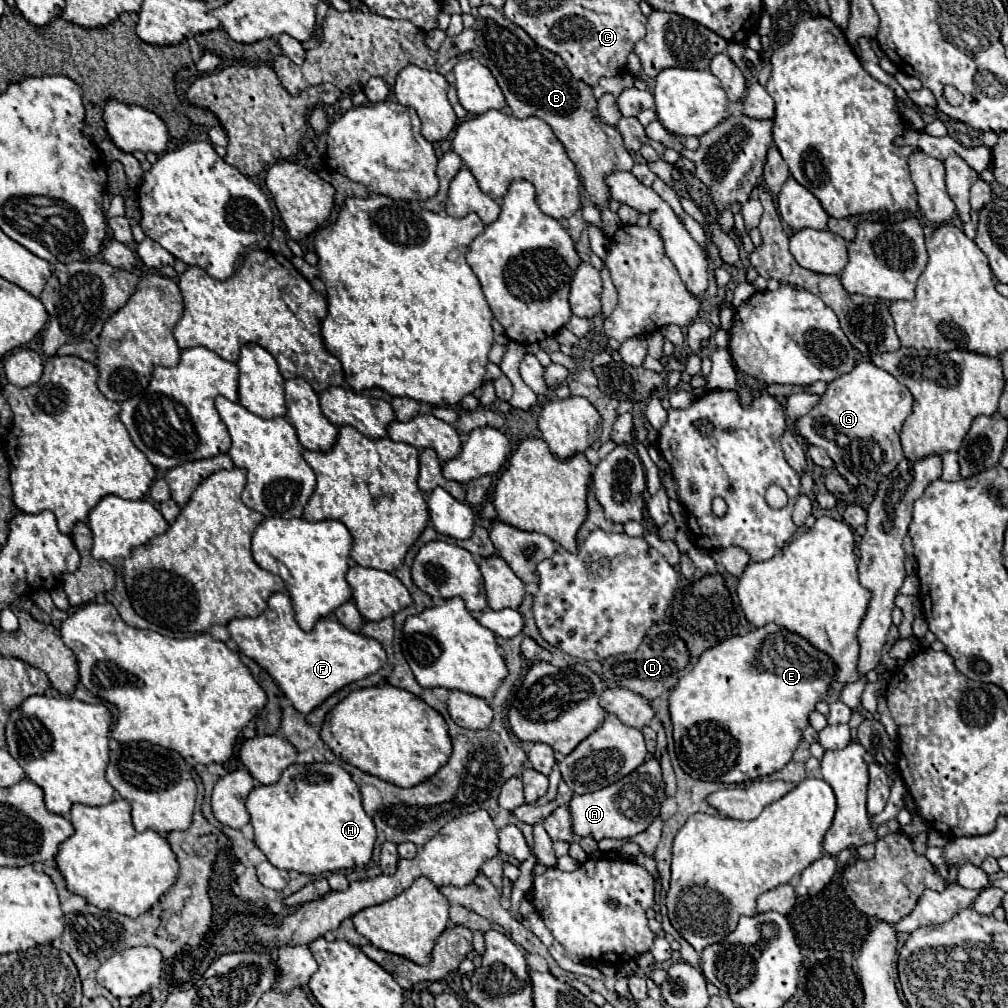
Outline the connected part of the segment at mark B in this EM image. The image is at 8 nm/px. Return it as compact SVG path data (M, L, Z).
M486 4L480 6L474 28L476 44L482 54L480 60L494 74L512 114L516 118L536 116L544 120L566 146L568 156L582 174L590 202L608 208L610 186L606 184L606 176L620 170L632 170L634 160L628 154L620 132L614 126L602 124L602 120L598 120L592 88L582 80L576 80L558 54L538 46L520 26L512 24L496 8Z

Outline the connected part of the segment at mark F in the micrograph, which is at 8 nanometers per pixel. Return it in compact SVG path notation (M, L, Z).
M286 592L272 594L268 608L258 618L232 620L228 630L240 652L268 670L294 708L304 714L310 714L340 688L378 672L386 664L386 652L378 640L344 628L334 616L322 618L314 630L304 632L294 620L294 606Z

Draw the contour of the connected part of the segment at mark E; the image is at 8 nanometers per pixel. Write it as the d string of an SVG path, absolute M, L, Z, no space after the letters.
M776 624L754 628L744 636L734 636L708 648L692 670L680 678L668 698L676 756L682 770L698 780L724 784L738 784L778 772L792 760L802 734L808 728L808 716L816 708L816 702L826 698L834 676L836 664L830 656L818 652L818 648L796 632L788 632Z

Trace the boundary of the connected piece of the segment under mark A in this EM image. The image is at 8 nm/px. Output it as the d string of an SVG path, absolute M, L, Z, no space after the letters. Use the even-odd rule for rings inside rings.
M650 758L622 780L610 784L608 788L582 796L576 794L570 802L574 834L582 838L592 836L596 842L602 838L618 838L618 840L630 838L634 834L644 832L652 824L664 800L666 800L666 784L662 780L660 762L656 758Z

